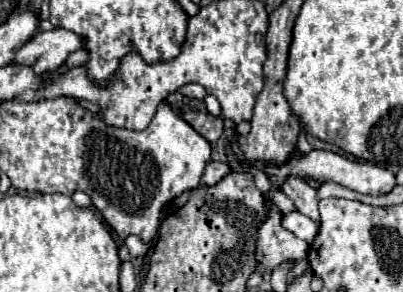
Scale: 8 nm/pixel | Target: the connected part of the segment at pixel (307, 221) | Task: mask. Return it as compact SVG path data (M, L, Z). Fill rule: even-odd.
M299 211L287 213L283 217L283 227L289 229L291 233L295 233L299 239L305 239L307 243L311 243L319 231L319 223L307 215L301 215Z

